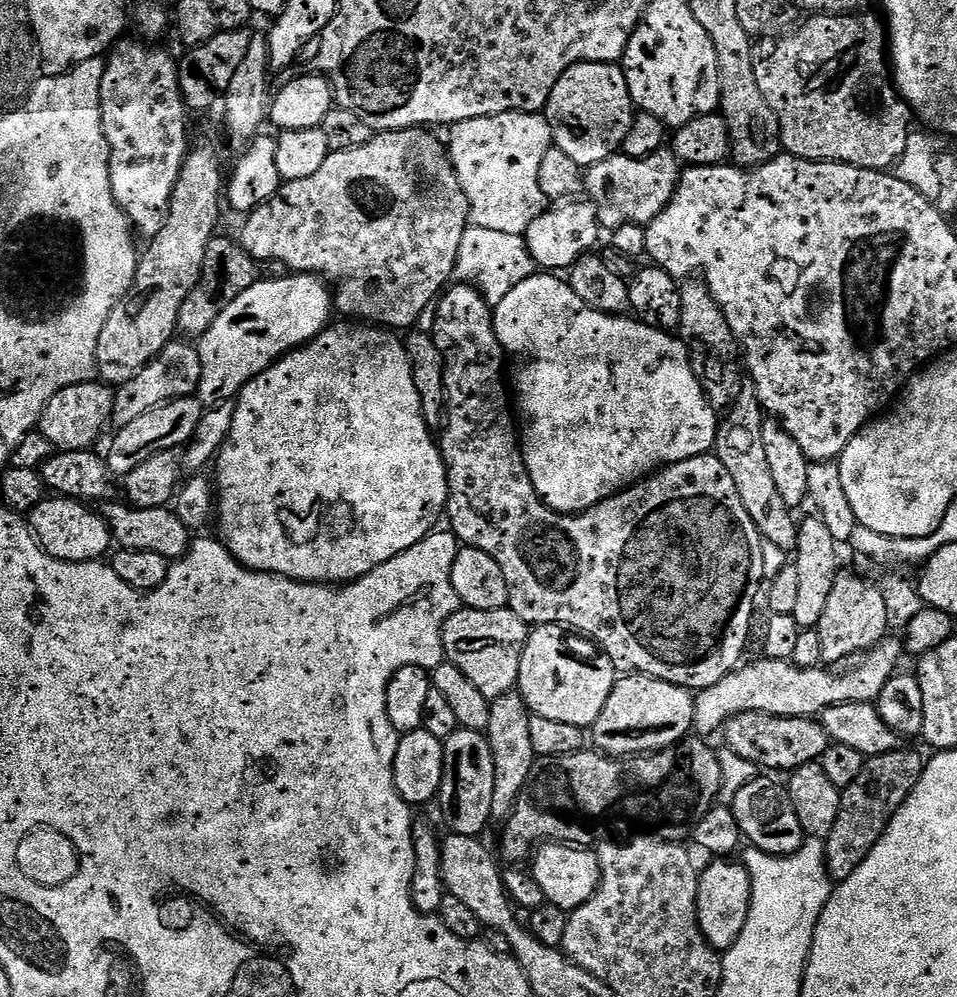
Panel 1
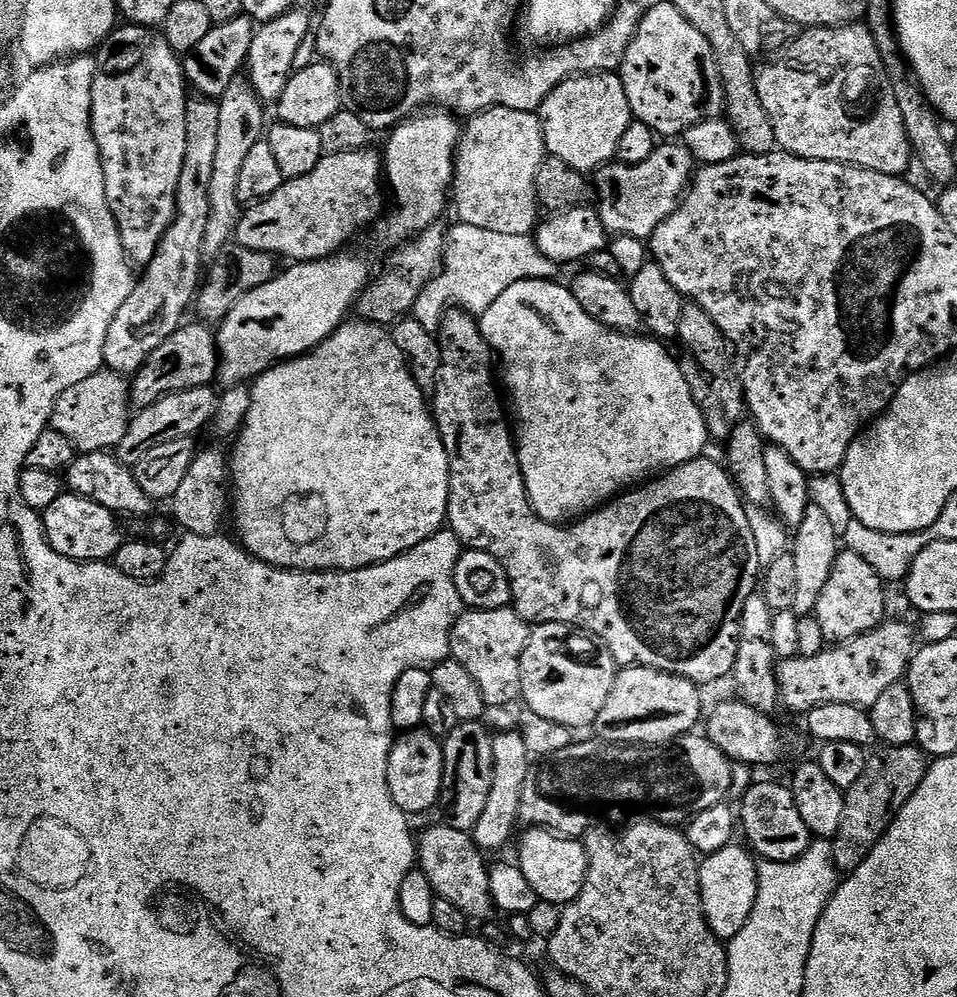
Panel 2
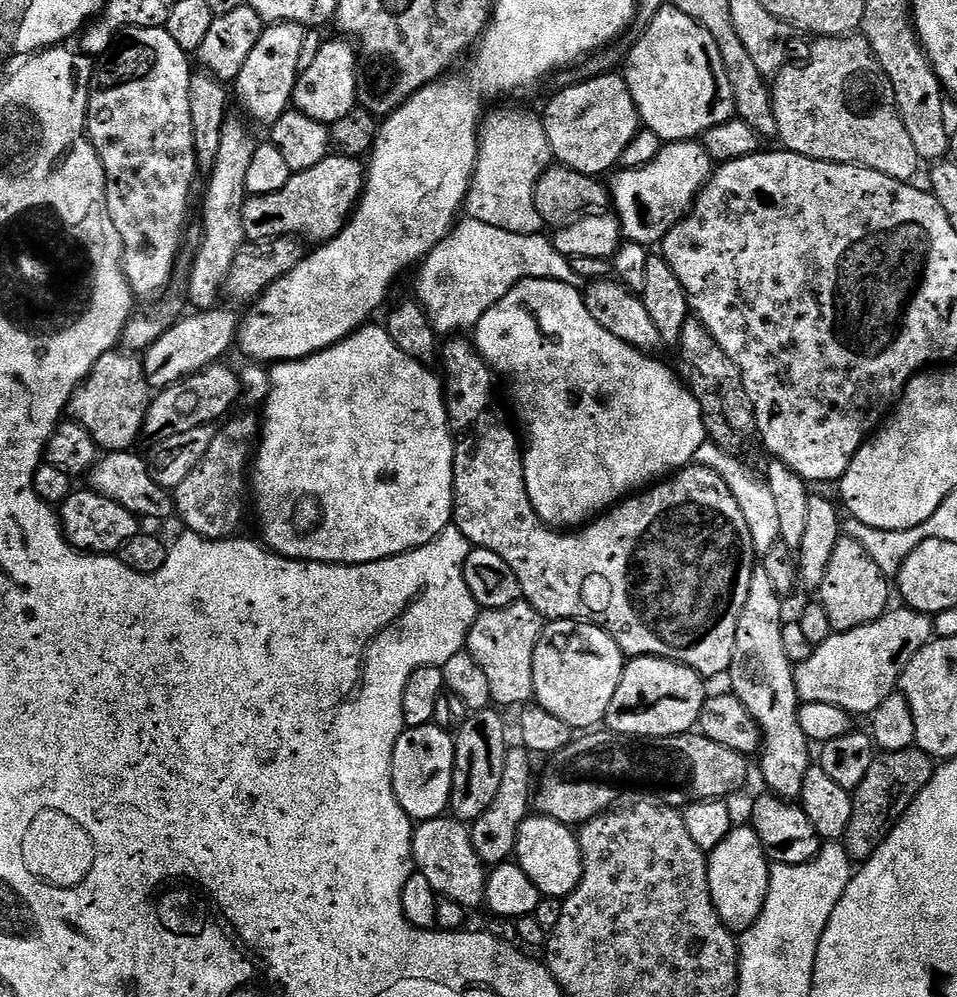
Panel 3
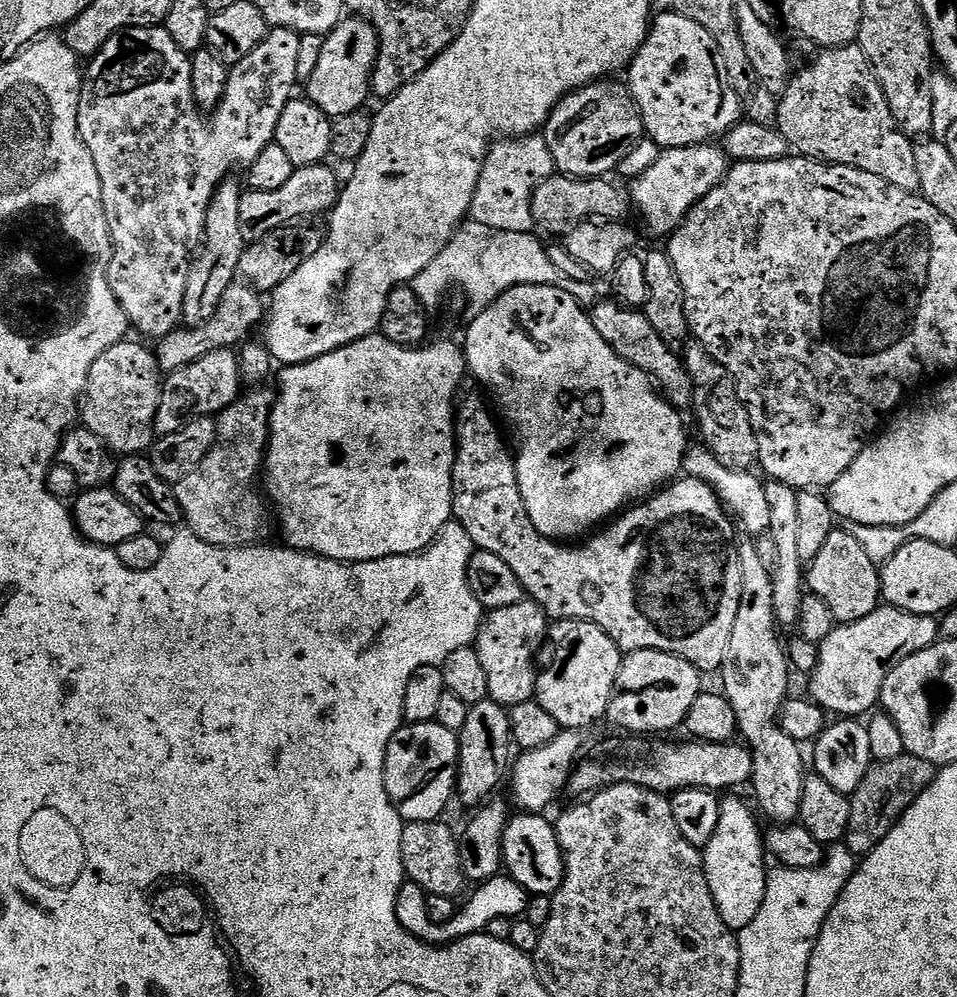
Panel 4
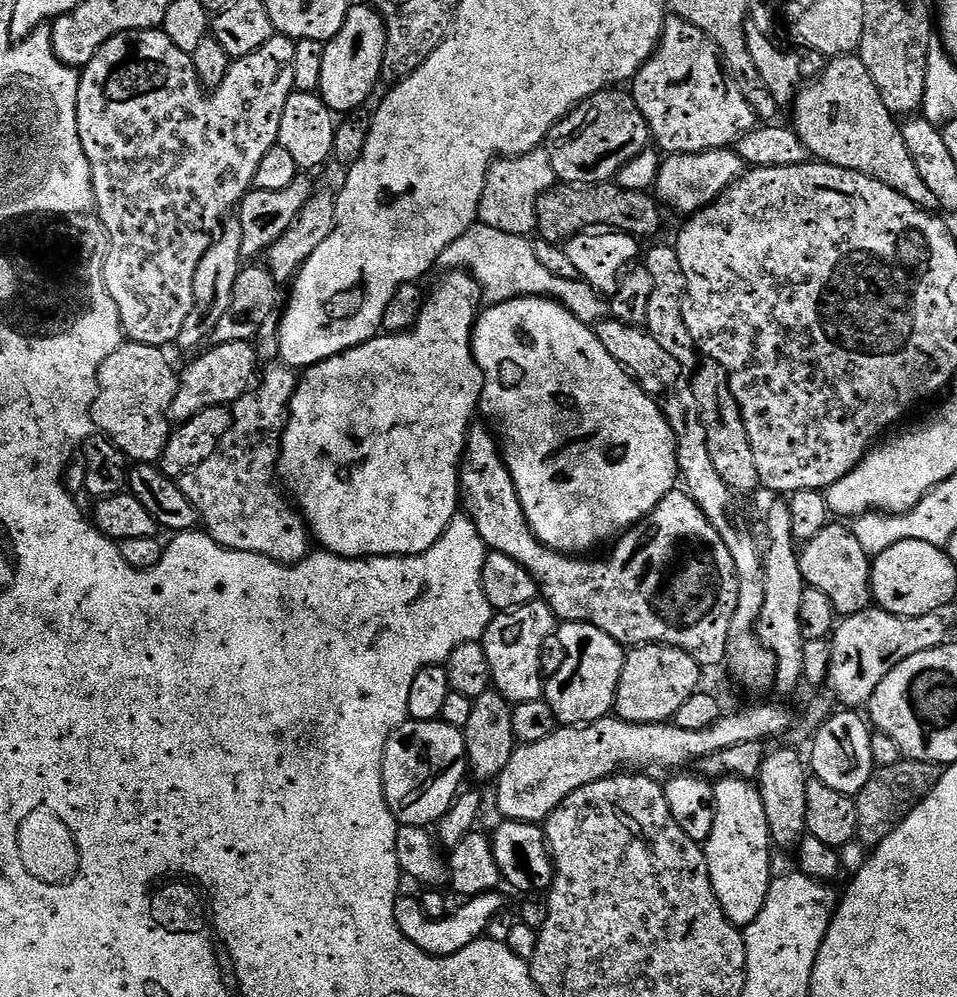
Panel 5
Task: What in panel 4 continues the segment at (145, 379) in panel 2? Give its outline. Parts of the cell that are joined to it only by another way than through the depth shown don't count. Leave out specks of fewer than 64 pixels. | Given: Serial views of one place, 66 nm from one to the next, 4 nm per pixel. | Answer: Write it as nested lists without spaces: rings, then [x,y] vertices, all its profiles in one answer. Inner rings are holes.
[[[237,282],[226,290],[214,318],[210,318],[201,328],[188,328],[187,330],[177,330],[169,336],[164,336],[155,345],[154,355],[161,373],[171,374],[180,368],[185,368],[187,364],[198,362],[198,358],[206,358],[213,350],[223,348],[235,349],[244,344],[253,334],[252,331],[261,327],[266,316],[266,304],[262,301],[261,293],[257,292],[248,282]]]

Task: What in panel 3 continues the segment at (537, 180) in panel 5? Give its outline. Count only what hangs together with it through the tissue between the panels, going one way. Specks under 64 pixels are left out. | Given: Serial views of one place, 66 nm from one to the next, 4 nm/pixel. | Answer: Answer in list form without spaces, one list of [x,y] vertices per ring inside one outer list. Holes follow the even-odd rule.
[[[487,113],[481,121],[476,166],[465,200],[467,217],[512,233],[539,233],[544,223],[534,206],[534,190],[538,178],[553,158],[544,123],[537,115]]]

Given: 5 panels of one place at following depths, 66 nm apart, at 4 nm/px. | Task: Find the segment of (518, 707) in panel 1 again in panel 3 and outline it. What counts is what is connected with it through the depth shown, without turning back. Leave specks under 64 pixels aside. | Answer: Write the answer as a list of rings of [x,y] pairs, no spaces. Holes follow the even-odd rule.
[[[509,747],[505,751],[502,783],[498,786],[498,794],[494,794],[494,802],[490,802],[483,814],[470,824],[474,854],[485,866],[505,863],[513,855],[516,849],[516,834],[522,822],[530,815],[530,801],[534,796],[533,757],[525,752],[523,747],[515,747]]]

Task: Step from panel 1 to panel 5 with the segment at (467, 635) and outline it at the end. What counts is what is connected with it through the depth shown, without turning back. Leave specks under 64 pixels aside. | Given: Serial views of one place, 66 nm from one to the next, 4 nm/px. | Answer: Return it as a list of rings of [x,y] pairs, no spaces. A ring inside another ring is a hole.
[[[543,598],[531,600],[520,608],[509,608],[493,615],[483,638],[486,662],[490,662],[492,688],[515,706],[534,702],[544,695],[545,673],[540,673],[540,659],[544,656],[544,643],[555,637],[558,621]]]

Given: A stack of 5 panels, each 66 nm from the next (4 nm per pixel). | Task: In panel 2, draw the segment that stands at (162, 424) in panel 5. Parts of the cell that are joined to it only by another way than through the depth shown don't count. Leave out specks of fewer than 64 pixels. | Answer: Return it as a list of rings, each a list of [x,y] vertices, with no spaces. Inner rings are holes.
[[[101,370],[60,395],[58,402],[54,402],[50,427],[70,438],[77,453],[107,452],[116,449],[122,442],[133,415],[129,381],[118,372]]]

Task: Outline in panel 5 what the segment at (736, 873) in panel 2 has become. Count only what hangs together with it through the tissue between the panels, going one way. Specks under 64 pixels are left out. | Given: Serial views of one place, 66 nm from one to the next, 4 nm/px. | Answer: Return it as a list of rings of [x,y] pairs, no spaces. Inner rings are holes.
[[[726,776],[715,781],[716,813],[714,830],[702,847],[714,894],[730,922],[743,930],[762,914],[766,894],[774,879],[772,872],[773,843],[766,822],[766,806],[762,806],[759,787],[751,780]]]

